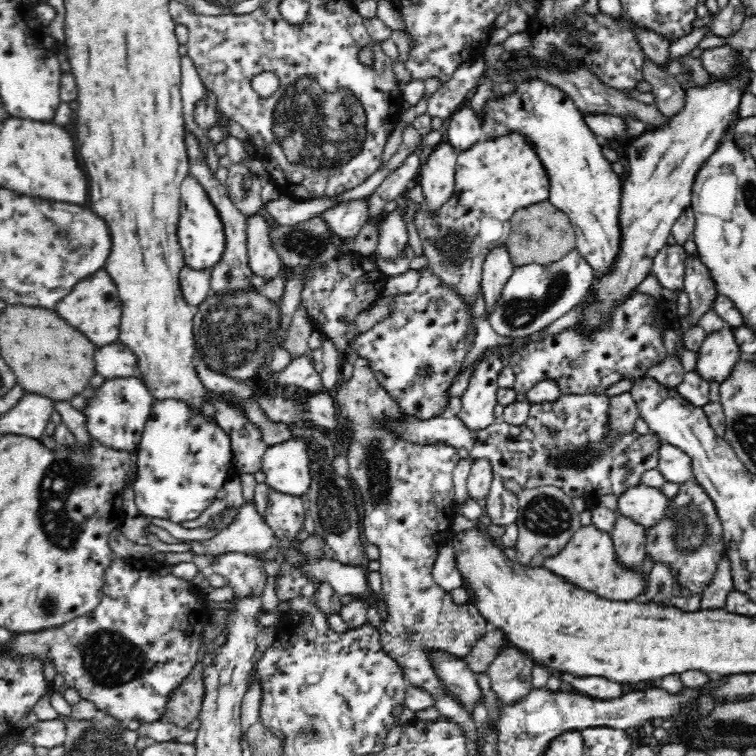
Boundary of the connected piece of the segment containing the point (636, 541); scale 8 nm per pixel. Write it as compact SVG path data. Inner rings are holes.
M617 516L616 524L610 532L614 544L614 559L622 571L638 573L646 560L646 539L644 528L629 518Z

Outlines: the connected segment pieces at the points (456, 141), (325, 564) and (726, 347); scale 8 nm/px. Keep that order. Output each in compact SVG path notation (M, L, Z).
M467 105L449 117L444 130L446 142L456 149L470 149L474 144L488 139L482 122Z
M333 558L315 563L307 572L313 578L318 578L319 582L328 580L339 596L352 594L364 599L372 596L372 592L366 592L368 576L364 567L346 566Z
M728 328L718 330L715 334L710 334L702 342L702 346L696 352L695 373L710 384L717 391L720 384L728 381L728 378L734 373L734 368L746 357L743 356L741 350L737 347L734 337Z

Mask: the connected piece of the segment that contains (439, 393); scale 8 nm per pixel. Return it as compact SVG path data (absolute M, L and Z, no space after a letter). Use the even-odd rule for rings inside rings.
M430 265L419 271L419 283L413 292L409 294L394 295L394 298L390 298L388 302L388 316L382 318L380 322L376 322L372 328L368 331L359 333L354 341L354 352L358 354L359 358L365 360L371 371L375 374L378 382L386 390L390 391L390 394L394 395L400 403L402 403L402 409L406 413L410 413L410 416L415 416L419 420L428 420L434 418L434 416L441 416L447 414L446 405L444 405L444 396L447 386L450 386L454 375L462 368L462 364L466 362L468 354L472 352L474 344L476 344L476 336L478 336L478 326L476 325L476 318L474 317L473 304L466 299L466 295L460 293L460 287L456 283L448 283L442 279L442 275L436 273Z

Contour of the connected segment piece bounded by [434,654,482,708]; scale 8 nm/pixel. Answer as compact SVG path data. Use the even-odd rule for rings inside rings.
M436 654L434 665L441 672L451 692L458 695L466 706L471 708L478 702L478 698L482 698L478 682L464 660L455 660L453 656L447 654Z

